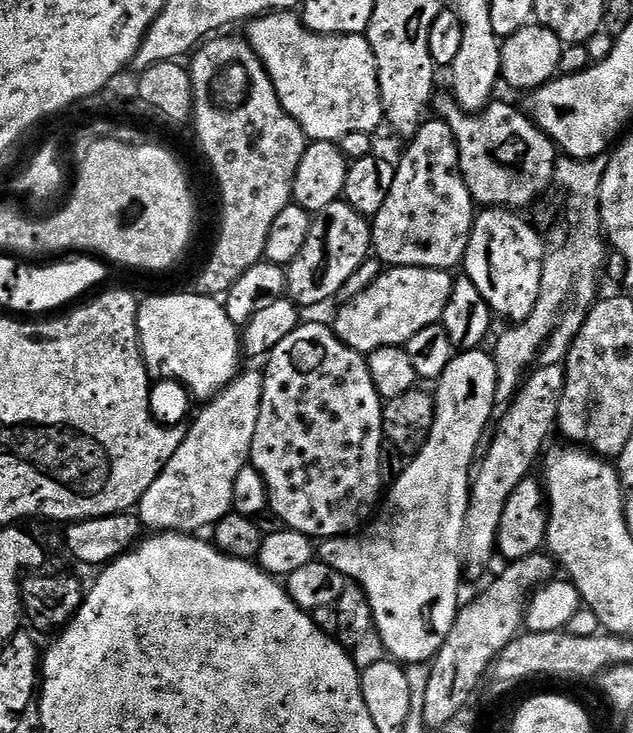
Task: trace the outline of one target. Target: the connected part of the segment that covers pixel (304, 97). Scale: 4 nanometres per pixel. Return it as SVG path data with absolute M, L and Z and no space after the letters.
M292 10L257 16L247 28L248 45L252 48L252 53L264 63L270 82L274 82L278 102L282 102L286 114L294 118L298 126L302 126L304 135L309 141L340 142L348 134L375 133L375 128L385 123L376 73L376 59L367 35L319 36L317 32L311 32L303 19Z

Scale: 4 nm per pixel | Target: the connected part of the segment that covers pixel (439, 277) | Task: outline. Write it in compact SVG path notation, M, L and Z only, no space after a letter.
M389 267L368 289L362 291L352 301L335 309L335 334L343 344L361 354L367 354L379 348L406 346L410 342L410 338L414 338L414 334L418 334L418 330L426 330L426 326L434 326L443 321L446 302L450 302L453 279L453 273L446 268Z

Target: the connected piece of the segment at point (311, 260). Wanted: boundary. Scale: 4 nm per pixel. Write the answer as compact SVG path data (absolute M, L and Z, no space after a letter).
M343 199L335 200L330 206L315 213L305 245L298 258L287 265L287 299L295 302L301 309L316 308L319 304L332 302L338 290L368 260L372 251L372 225L369 217Z

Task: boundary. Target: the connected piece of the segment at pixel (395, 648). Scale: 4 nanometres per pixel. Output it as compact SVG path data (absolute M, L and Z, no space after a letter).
M487 351L453 355L450 366L446 366L434 388L436 417L428 440L407 461L402 475L387 489L386 499L378 515L367 527L353 535L319 541L319 560L326 566L334 566L334 570L338 570L364 591L376 623L375 635L378 640L380 636L384 643L384 648L388 651L385 653L401 665L422 664L435 658L446 642L461 607L460 572L462 576L466 510L472 493L474 461L481 451L480 439L483 438L484 431L485 436L489 431L493 423L492 411L497 411L498 408L495 400L497 382L495 362Z

